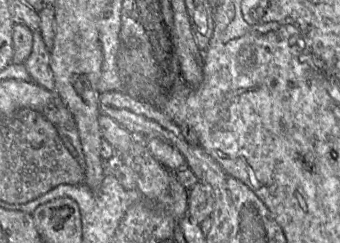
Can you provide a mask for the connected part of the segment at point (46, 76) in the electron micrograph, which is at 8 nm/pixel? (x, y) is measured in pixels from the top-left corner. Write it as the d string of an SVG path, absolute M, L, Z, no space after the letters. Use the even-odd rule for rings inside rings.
M40 31L32 32L32 51L24 65L34 82L54 93L54 76L50 67L51 52L47 49Z

